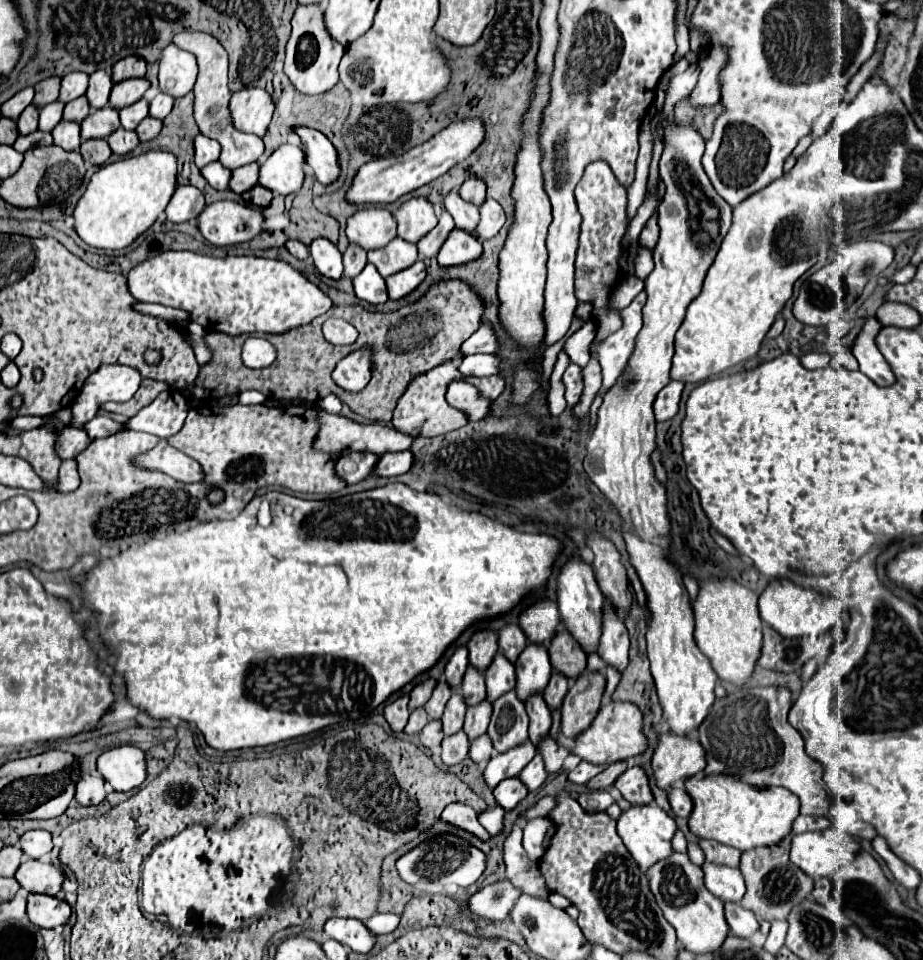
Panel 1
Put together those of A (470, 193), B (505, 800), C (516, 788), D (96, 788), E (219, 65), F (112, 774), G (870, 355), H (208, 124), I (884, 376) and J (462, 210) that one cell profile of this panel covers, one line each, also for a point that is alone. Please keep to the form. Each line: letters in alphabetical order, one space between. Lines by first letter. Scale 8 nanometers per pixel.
A
B C
D
E H
F
G I
J

